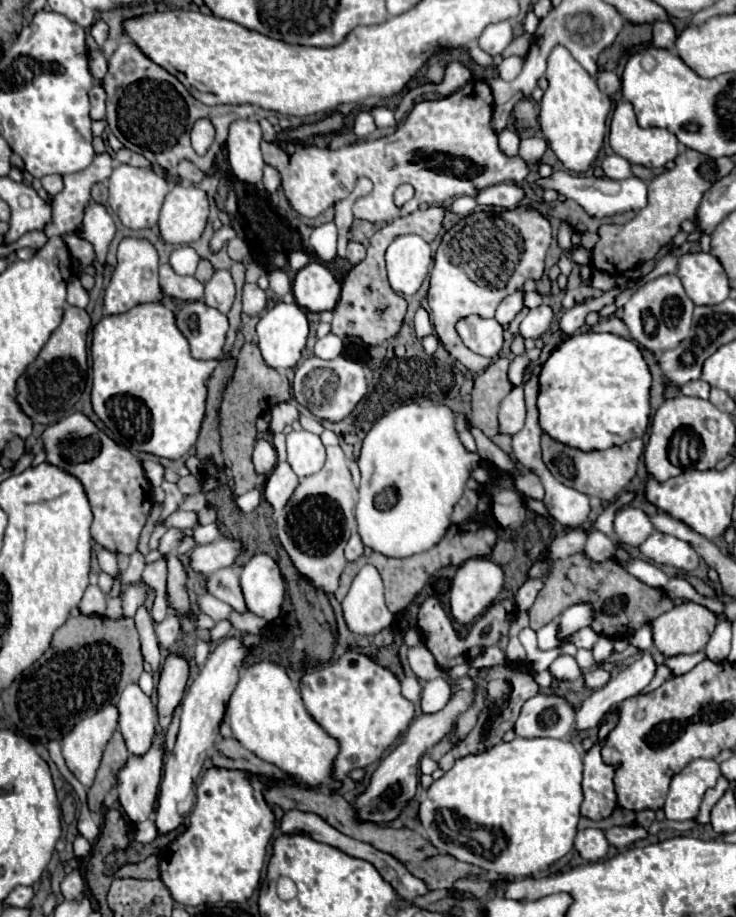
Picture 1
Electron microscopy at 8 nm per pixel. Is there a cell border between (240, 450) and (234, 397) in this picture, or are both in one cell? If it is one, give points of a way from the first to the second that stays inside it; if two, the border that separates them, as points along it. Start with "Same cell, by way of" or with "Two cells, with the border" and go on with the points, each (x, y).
Same cell, by way of (242, 438)

